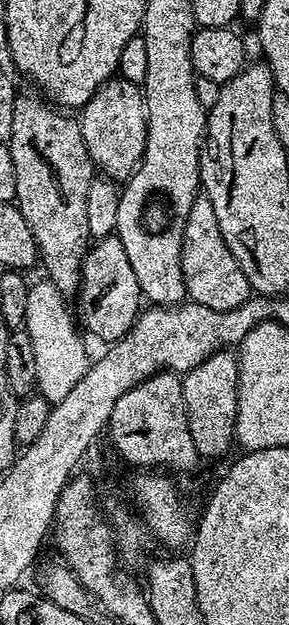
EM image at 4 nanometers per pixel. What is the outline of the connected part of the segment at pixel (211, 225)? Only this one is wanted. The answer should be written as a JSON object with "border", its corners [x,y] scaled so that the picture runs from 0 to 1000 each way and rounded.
{"border":[[[706,312],[675,315],[664,338],[651,338],[651,357],[637,363],[637,389],[630,390],[630,432],[647,477],[685,488],[734,491],[734,498],[803,498],[872,474],[858,446],[844,434],[830,434],[830,421],[817,421],[817,408],[789,402],[789,389],[775,389],[775,376],[761,376],[761,357],[747,357],[747,336],[734,331],[730,320]]]}

